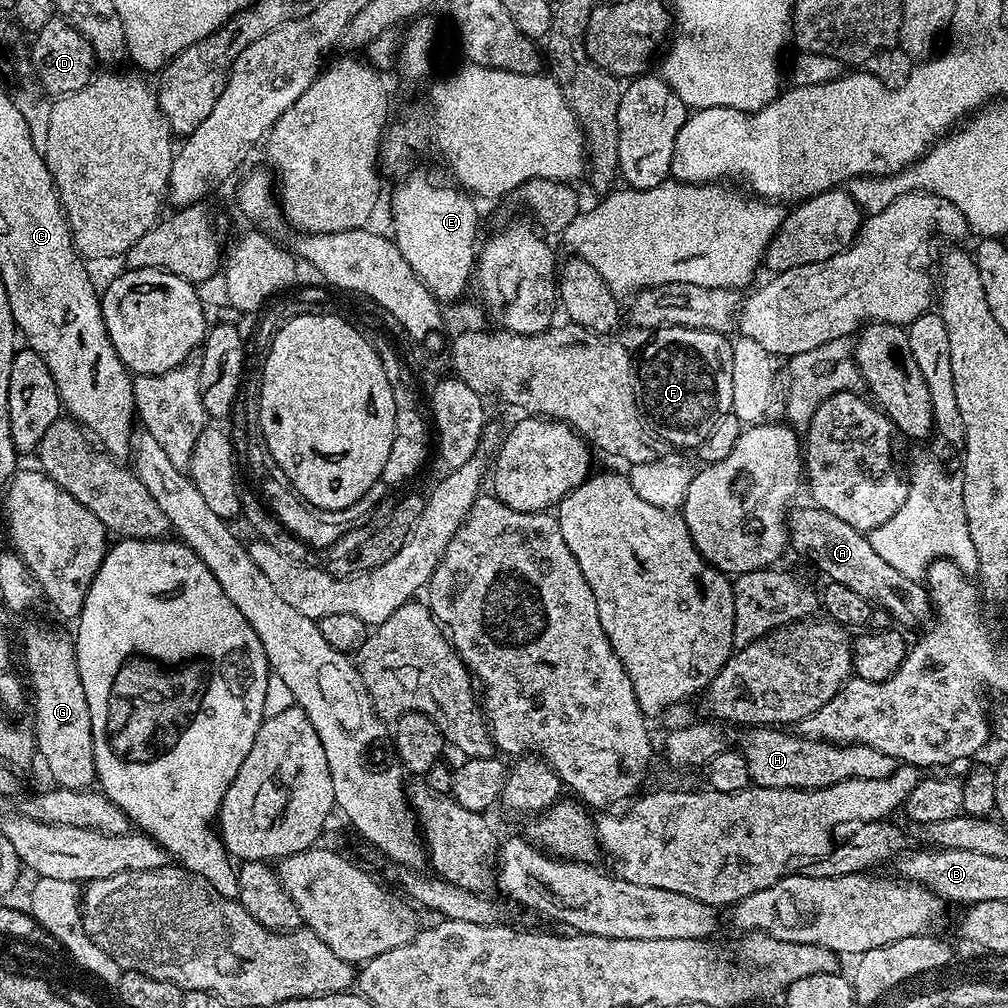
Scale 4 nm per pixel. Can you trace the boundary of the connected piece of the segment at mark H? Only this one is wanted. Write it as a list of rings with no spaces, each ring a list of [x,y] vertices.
[[[765,726],[765,727],[749,727],[748,732],[744,736],[744,745],[742,745],[742,751],[744,757],[746,758],[746,766],[750,770],[750,778],[752,779],[752,784],[758,788],[828,788],[832,784],[837,784],[843,780],[854,780],[857,776],[866,776],[870,778],[886,778],[894,769],[898,767],[897,761],[893,760],[892,757],[882,754],[878,750],[874,750],[870,746],[865,744],[829,744],[827,740],[817,740],[815,738],[809,738],[807,736],[802,736],[799,734],[793,734],[791,736],[791,731],[781,730],[776,726]]]

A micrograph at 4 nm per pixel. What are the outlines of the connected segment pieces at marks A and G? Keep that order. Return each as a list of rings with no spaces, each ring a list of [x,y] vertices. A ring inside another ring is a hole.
[[[809,505],[808,508],[808,514],[804,510],[793,511],[790,540],[794,546],[796,544],[800,553],[828,576],[826,578],[831,583],[846,585],[875,607],[883,608],[899,627],[920,628],[931,619],[931,600],[927,587],[921,581],[907,578],[906,574],[895,569],[890,562],[883,561],[875,553],[867,535],[856,527],[816,505]]]
[[[32,624],[24,632],[24,664],[28,667],[27,683],[30,686],[30,708],[36,720],[36,751],[39,759],[44,759],[48,772],[61,788],[84,790],[96,779],[94,766],[94,742],[90,726],[90,706],[86,706],[86,690],[82,690],[82,678],[76,665],[76,641],[64,632],[55,632],[52,628],[43,628]]]

